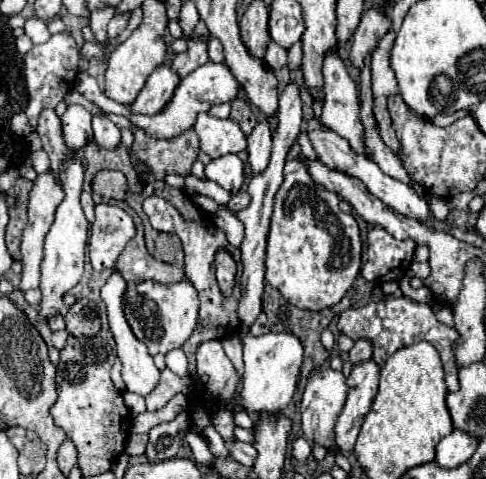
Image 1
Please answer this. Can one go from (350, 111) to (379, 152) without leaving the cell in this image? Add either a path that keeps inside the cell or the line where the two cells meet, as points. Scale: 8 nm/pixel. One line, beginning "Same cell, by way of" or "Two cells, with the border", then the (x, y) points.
Two cells, with the border (358, 82), (361, 108), (360, 116), (362, 122), (364, 123), (367, 151), (368, 154), (370, 154), (370, 157)

